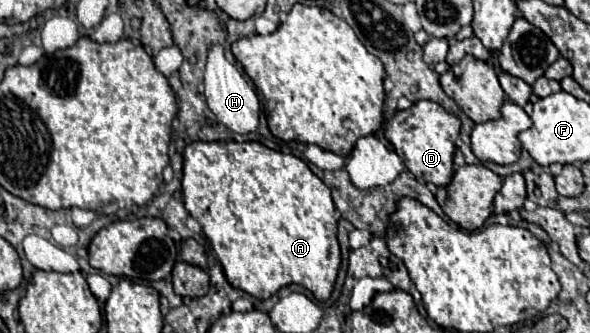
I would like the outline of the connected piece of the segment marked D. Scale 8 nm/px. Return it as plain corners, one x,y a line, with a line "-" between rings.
415,101
409,109
397,111
387,121
385,137
389,143
393,143
395,153
403,159
405,167
415,175
415,179
445,187
453,175
453,153
459,127
459,119
449,115
441,105
433,101

